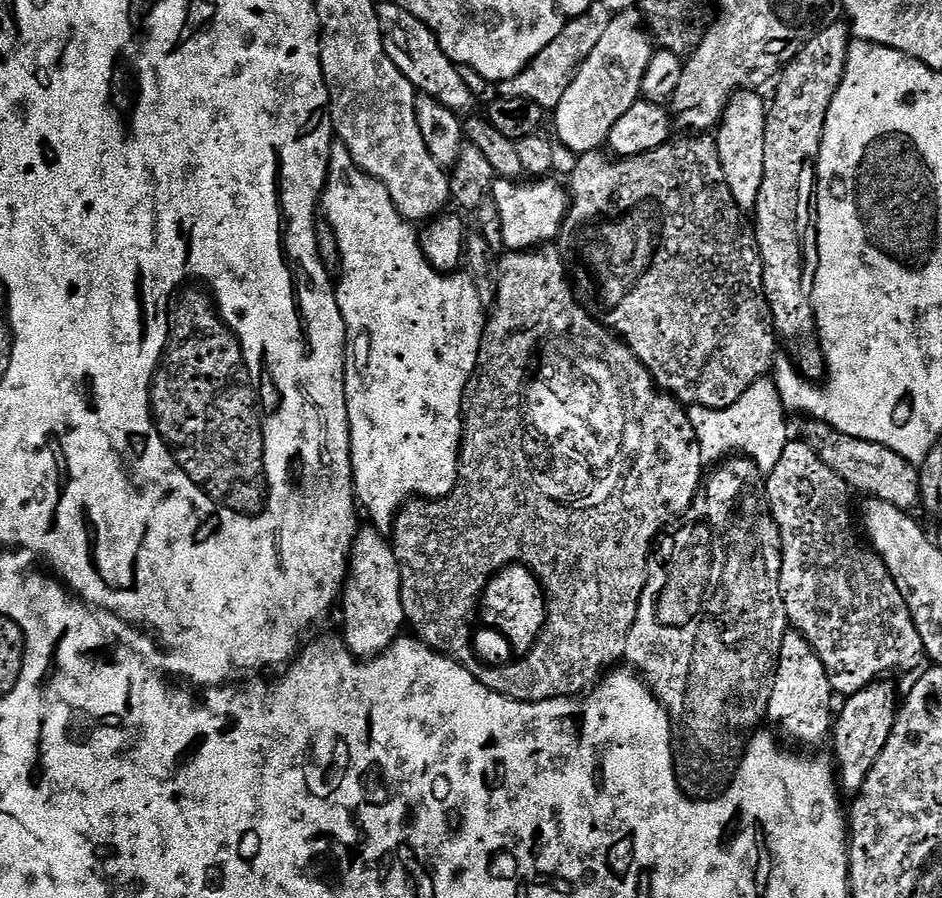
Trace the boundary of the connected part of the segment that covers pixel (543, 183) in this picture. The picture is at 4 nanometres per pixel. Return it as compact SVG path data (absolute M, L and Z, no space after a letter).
M538 178L532 184L512 180L495 179L490 197L497 206L501 222L501 234L507 251L529 250L532 247L553 241L560 233L562 223L568 213L570 198L553 178Z

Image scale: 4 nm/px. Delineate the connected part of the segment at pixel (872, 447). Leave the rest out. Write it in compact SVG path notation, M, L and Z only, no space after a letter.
M808 418L803 422L805 423L802 433L804 443L812 447L814 454L818 454L818 458L822 458L822 462L826 462L829 470L835 476L839 476L849 489L857 488L858 491L865 492L863 494L865 497L885 500L891 504L899 501L900 492L908 492L911 488L913 491L918 480L917 469L898 454L894 454L894 450L837 432L835 428L823 424L821 420Z

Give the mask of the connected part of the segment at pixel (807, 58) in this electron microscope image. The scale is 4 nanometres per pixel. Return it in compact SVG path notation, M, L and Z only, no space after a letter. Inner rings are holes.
M830 24L803 41L801 48L804 49L779 69L771 85L772 97L767 97L764 110L762 180L752 209L765 307L773 331L784 339L796 371L813 382L821 379L824 363L806 295L804 244L814 222L814 163L820 152L820 135L824 132L824 119L832 95L844 76L844 61L848 59L850 43L845 25L843 28L840 24Z

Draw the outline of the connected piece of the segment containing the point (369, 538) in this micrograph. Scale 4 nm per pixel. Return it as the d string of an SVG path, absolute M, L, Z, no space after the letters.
M367 526L355 533L350 540L350 555L346 560L346 575L342 589L342 608L344 604L344 647L357 658L371 658L389 647L405 627L404 607L400 593L400 568L396 565L396 556L391 543L384 540L375 527Z

